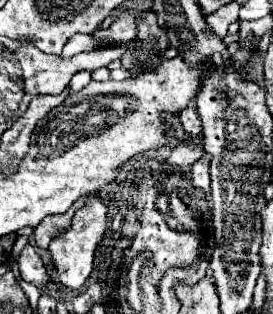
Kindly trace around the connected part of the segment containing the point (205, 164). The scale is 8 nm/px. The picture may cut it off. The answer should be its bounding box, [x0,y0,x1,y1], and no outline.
[192,153,210,197]

